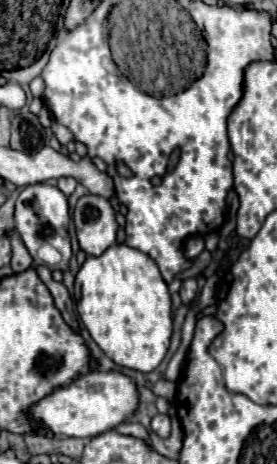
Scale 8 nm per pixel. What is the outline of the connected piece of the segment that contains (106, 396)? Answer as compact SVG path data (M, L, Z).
M90 371L88 375L72 381L68 387L60 387L40 403L32 407L34 419L54 433L64 437L96 437L104 431L116 429L120 423L128 421L140 403L140 391L136 381L120 371Z

